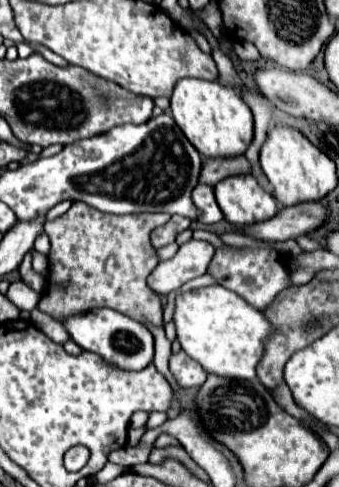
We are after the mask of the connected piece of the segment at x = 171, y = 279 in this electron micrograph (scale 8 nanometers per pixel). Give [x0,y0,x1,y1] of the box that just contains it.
[147,239,215,295]

